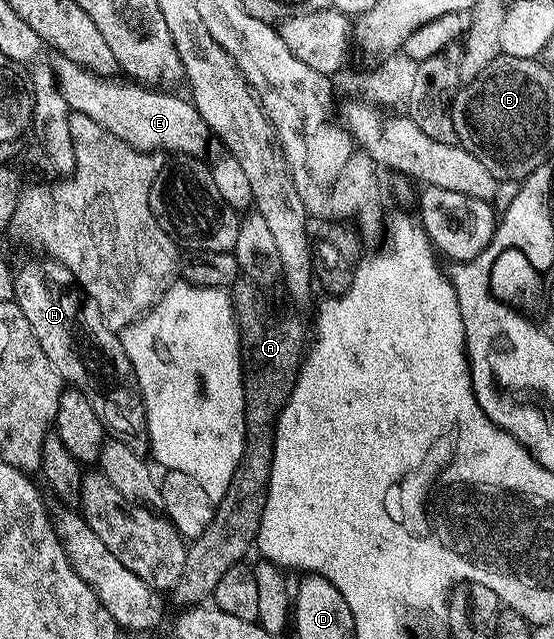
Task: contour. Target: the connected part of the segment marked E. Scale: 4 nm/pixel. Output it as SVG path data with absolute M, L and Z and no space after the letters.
M59 57L57 61L52 66L54 77L73 113L96 120L96 124L138 150L174 150L170 152L178 156L205 155L208 129L189 97L177 98L174 92L147 88L118 76L102 78L67 58Z

